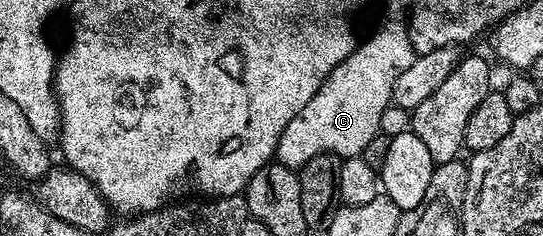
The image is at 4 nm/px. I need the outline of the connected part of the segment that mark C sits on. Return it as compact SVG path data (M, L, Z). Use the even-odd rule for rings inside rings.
M405 18L390 19L383 27L378 27L370 36L363 38L358 46L354 48L352 54L344 57L340 65L328 73L326 80L316 89L312 101L304 105L301 115L292 117L284 129L284 133L278 142L276 152L277 162L283 163L286 167L299 169L305 165L310 158L327 153L339 157L358 157L363 154L362 150L373 141L378 135L378 130L382 127L382 118L386 115L386 110L391 110L394 98L394 86L396 77L412 65L416 57L412 41L409 40L409 26Z

